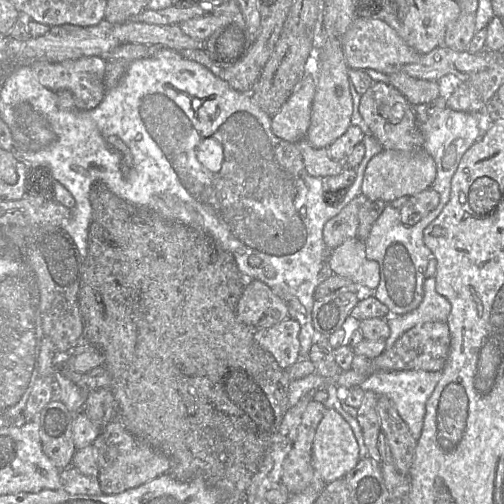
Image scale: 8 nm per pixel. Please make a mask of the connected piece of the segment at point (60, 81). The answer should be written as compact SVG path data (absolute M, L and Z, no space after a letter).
M90 56L60 63L35 62L30 67L39 83L53 92L69 90L77 109L91 110L105 96L106 61Z

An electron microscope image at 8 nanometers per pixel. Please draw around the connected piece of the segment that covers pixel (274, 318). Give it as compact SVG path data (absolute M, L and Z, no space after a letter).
M247 280L236 315L239 321L256 330L272 327L290 318L285 302L260 280Z

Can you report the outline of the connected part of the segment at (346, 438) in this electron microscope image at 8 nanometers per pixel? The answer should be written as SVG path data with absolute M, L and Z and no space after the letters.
M327 409L312 446L314 471L329 484L344 478L359 461L359 445L351 426L336 410Z

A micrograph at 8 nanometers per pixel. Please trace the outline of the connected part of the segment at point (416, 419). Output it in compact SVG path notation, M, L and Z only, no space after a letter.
M375 371L359 386L363 391L372 391L378 396L388 397L395 405L399 415L408 425L413 437L418 441L423 429L426 402L442 377L442 371Z

